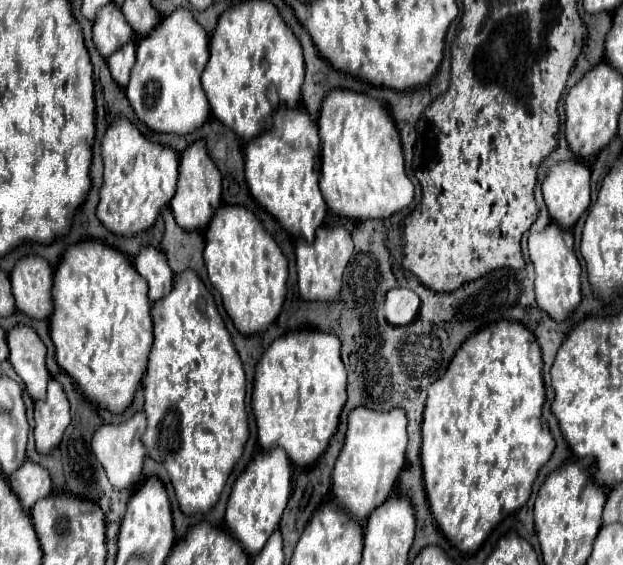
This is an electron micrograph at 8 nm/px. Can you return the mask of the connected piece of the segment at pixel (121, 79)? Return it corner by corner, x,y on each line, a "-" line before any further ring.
129,41
127,45
123,45
119,51
115,51
109,59
109,69
111,69
111,75
115,79
115,83
119,87
127,87
129,83
129,75
131,75
131,69
135,65
135,43

